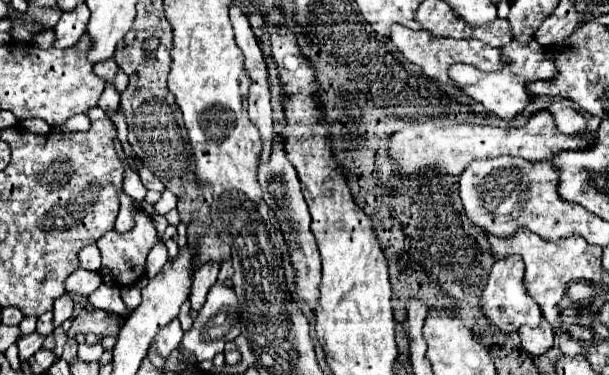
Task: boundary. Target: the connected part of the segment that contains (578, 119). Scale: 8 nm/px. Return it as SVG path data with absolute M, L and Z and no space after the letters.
M556 100L550 104L550 112L554 114L554 120L556 120L556 126L562 134L578 134L582 130L588 128L588 122L586 118L576 110L572 108L570 104L566 104L564 100Z

